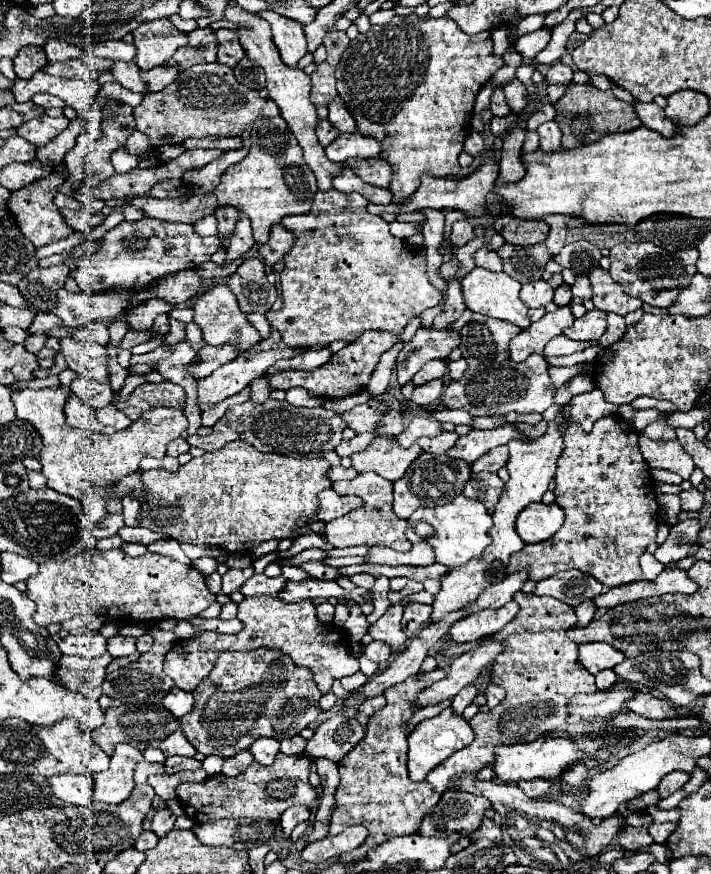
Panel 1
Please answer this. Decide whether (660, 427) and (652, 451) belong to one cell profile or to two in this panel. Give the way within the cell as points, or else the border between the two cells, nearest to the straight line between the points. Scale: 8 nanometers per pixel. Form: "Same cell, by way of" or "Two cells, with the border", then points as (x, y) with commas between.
Two cells, with the border (639, 435), (644, 435), (646, 438), (651, 438), (655, 441), (672, 441), (673, 439), (675, 439)

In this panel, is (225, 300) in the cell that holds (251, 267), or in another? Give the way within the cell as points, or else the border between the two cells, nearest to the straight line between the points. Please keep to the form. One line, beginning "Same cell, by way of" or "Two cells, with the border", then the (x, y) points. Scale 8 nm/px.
Two cells, with the border (227, 282), (231, 286), (232, 292), (236, 295), (240, 310), (247, 315)

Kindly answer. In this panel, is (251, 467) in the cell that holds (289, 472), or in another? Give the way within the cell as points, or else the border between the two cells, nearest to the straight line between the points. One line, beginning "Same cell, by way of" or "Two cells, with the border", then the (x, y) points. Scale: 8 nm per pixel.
Same cell, by way of (269, 469)

